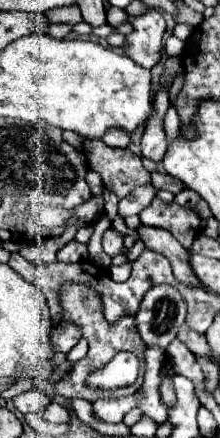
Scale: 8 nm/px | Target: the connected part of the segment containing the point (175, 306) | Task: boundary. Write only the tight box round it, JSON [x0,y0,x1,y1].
[135,286,187,348]

